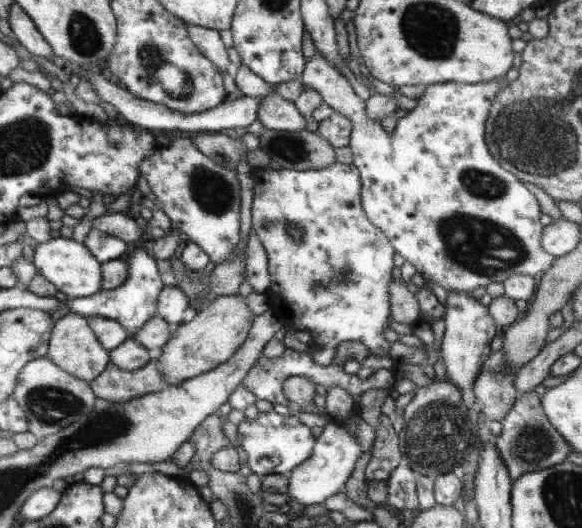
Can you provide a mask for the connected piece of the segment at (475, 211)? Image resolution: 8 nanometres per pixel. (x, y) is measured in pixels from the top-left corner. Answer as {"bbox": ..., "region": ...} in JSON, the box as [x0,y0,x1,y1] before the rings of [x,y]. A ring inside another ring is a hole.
{"bbox":[299,50,556,294],"region":[[[314,50],[314,54],[308,61],[305,62],[304,70],[299,77],[303,86],[310,87],[316,91],[318,96],[326,105],[332,108],[334,113],[346,117],[351,122],[351,132],[349,134],[349,144],[352,153],[352,165],[357,168],[360,175],[361,188],[360,188],[360,202],[362,211],[365,212],[367,220],[376,228],[379,229],[381,234],[389,241],[396,254],[400,255],[404,261],[412,264],[417,273],[422,275],[422,279],[431,284],[438,284],[442,286],[448,294],[454,292],[456,294],[470,294],[471,291],[478,287],[486,287],[490,283],[502,283],[508,276],[512,274],[524,275],[534,277],[538,272],[542,274],[550,268],[556,257],[546,254],[541,250],[541,233],[543,226],[539,222],[540,210],[534,195],[532,195],[525,187],[521,180],[518,180],[513,174],[505,171],[488,152],[486,144],[483,139],[485,120],[490,108],[490,102],[494,100],[494,94],[498,90],[502,90],[503,86],[498,83],[498,79],[492,79],[486,82],[479,82],[476,84],[464,84],[455,82],[441,82],[436,84],[426,85],[424,91],[417,98],[416,106],[407,112],[407,114],[399,118],[394,126],[394,129],[388,133],[385,132],[380,126],[380,121],[370,120],[366,116],[364,110],[365,102],[360,99],[348,80],[343,77],[334,67],[328,65],[328,61],[322,57],[322,53]]]}

